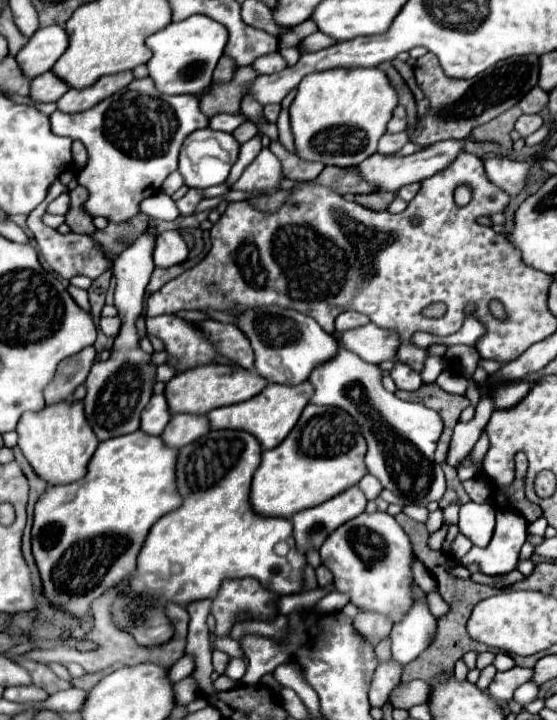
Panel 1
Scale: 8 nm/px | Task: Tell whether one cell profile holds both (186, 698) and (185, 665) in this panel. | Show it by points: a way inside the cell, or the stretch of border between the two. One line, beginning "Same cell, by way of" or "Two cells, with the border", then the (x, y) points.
Two cells, with the border (174, 683), (181, 682), (184, 678), (186, 678), (186, 676), (190, 676), (190, 674), (193, 673)

